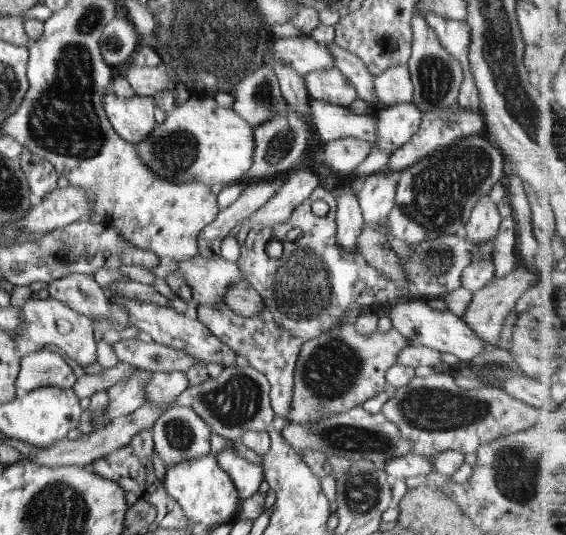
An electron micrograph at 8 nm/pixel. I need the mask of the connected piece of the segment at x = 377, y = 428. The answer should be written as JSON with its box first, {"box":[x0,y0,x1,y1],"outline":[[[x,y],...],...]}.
{"box":[281,406,413,464],"outline":[[[358,406],[346,413],[336,413],[330,417],[322,417],[312,425],[290,425],[287,423],[281,431],[281,436],[292,446],[298,454],[303,451],[321,451],[327,456],[338,455],[349,460],[368,460],[377,464],[384,464],[387,459],[412,452],[413,445],[402,437],[398,426],[386,420],[380,412],[376,415],[367,413]]]}

